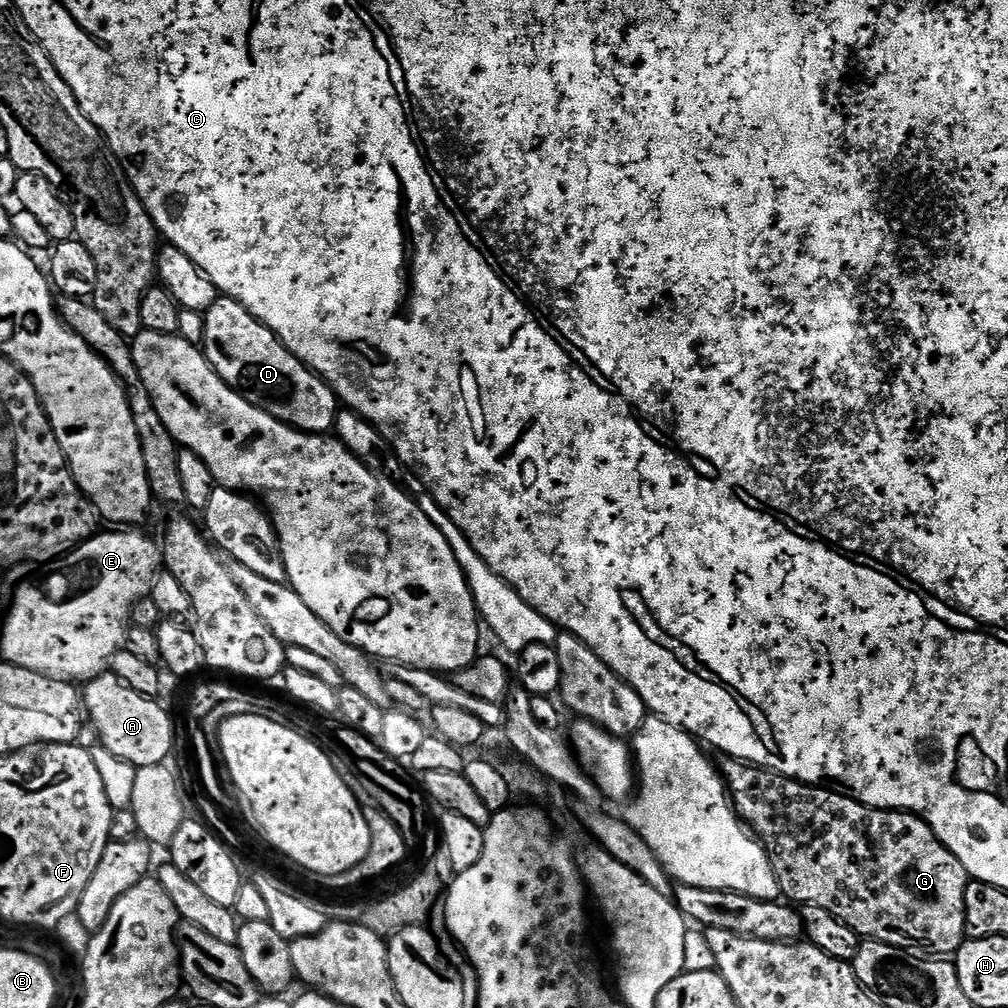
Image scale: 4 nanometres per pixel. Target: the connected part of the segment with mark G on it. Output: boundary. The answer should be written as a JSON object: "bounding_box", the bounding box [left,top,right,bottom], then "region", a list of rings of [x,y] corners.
{"bounding_box":[722,758,970,958],"region":[[[731,758],[725,759],[723,762],[725,764],[722,764],[722,775],[729,788],[734,807],[743,823],[759,837],[764,847],[768,849],[776,877],[780,882],[780,891],[789,901],[800,906],[806,904],[822,906],[822,910],[830,910],[830,914],[834,914],[842,922],[846,922],[846,926],[853,928],[860,937],[869,940],[881,940],[895,948],[919,950],[924,954],[935,954],[940,958],[948,958],[962,947],[966,939],[964,899],[970,877],[968,871],[962,866],[962,862],[958,862],[958,858],[954,858],[954,854],[950,854],[948,847],[937,838],[934,830],[922,817],[916,815],[915,812],[868,808],[864,804],[859,804],[853,796],[846,796],[843,792],[835,791],[828,786],[803,784],[802,781],[792,780],[788,776],[772,771],[771,768],[757,768],[754,764]]]}

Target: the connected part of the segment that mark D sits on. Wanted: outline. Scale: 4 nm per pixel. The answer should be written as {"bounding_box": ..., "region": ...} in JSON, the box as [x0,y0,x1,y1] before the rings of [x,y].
{"bounding_box":[202,295,338,434],"region":[[[221,295],[204,313],[202,351],[228,385],[284,424],[313,434],[328,434],[335,429],[338,397],[331,386],[231,296]]]}

